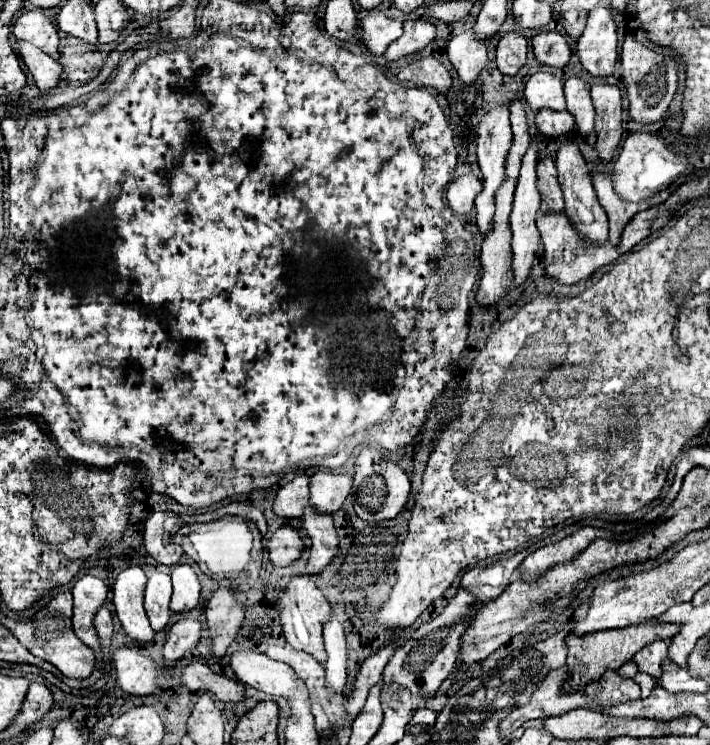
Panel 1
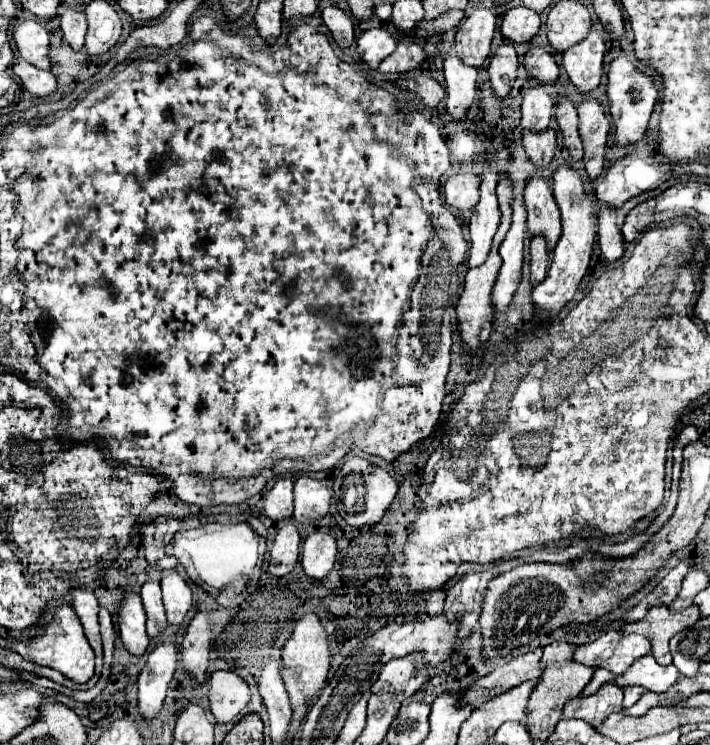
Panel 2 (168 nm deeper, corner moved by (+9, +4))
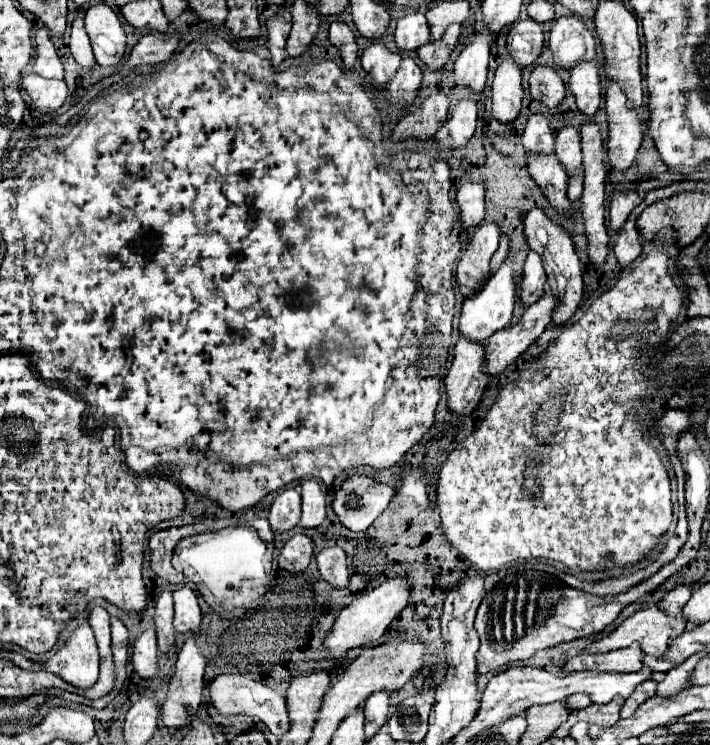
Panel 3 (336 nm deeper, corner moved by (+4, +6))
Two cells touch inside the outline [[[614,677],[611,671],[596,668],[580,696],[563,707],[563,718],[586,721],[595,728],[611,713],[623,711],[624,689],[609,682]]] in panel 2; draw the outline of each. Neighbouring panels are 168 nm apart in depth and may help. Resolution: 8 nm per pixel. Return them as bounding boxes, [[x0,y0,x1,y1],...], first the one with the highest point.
[[579,668,615,697],[563,683,623,727]]

